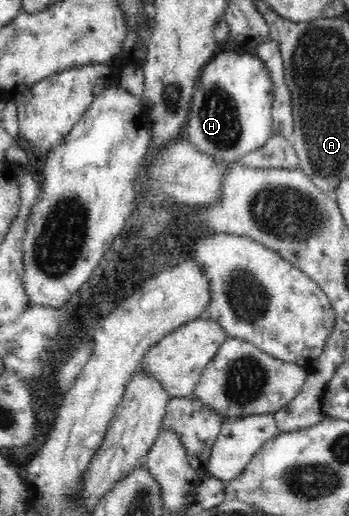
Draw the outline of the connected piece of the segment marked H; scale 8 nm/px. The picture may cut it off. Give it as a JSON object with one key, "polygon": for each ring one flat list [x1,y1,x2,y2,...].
{"polygon":[[231,50,218,53,205,64,198,77,198,88,193,93,189,121,184,129,189,142,195,145,197,152,205,153,213,160,239,162,245,155,263,147,269,141,269,136,273,134,273,128,271,128,273,93,275,93,275,87,273,87,270,73,255,53,239,53]]}

